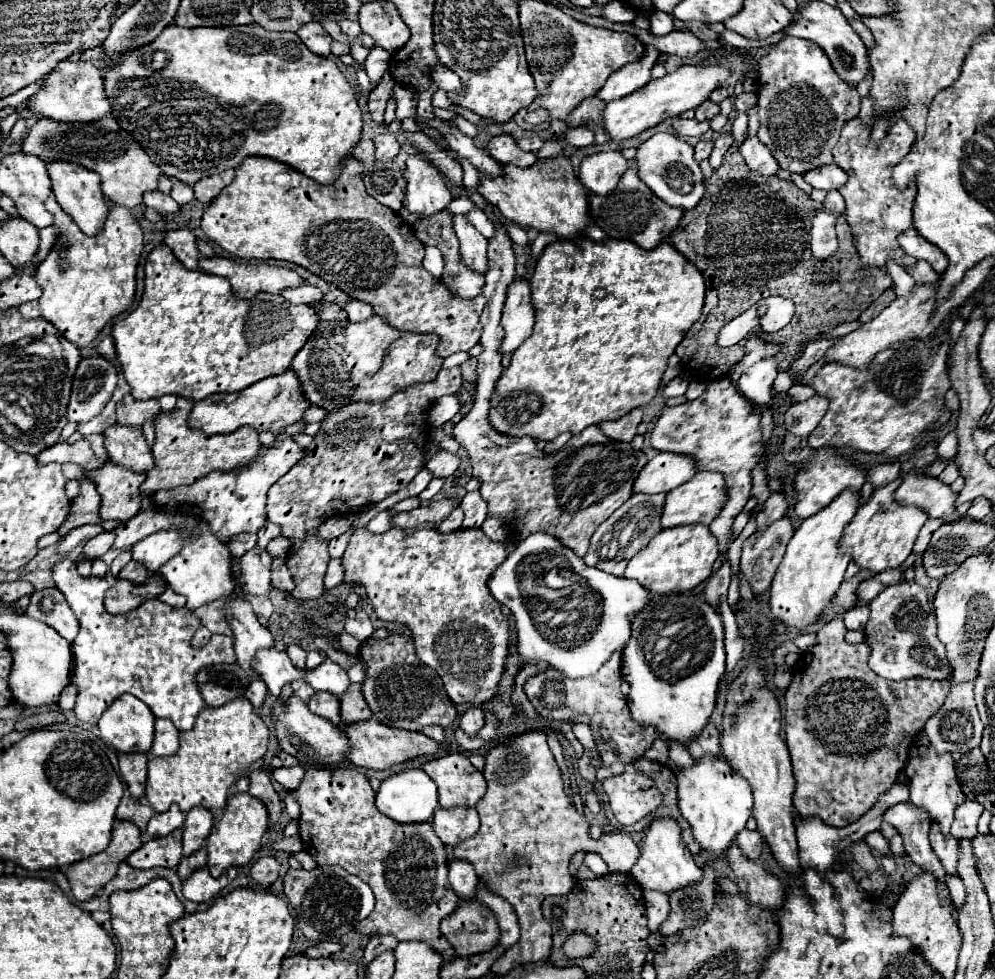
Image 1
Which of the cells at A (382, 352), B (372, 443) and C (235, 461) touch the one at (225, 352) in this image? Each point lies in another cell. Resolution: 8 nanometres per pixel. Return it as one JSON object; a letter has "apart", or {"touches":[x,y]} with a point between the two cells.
{"A":{"touches":[303,345]},"B":"apart","C":{"touches":[187,397]}}

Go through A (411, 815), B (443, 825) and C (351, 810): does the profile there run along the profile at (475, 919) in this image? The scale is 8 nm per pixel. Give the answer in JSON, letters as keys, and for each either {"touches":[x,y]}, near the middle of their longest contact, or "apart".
{"A":"apart","B":"apart","C":{"touches":[443,934]}}

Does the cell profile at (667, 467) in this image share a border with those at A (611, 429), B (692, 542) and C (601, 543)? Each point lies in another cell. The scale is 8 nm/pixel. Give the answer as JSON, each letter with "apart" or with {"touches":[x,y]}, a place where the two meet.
{"A":"apart","B":"apart","C":{"touches":[650,493]}}

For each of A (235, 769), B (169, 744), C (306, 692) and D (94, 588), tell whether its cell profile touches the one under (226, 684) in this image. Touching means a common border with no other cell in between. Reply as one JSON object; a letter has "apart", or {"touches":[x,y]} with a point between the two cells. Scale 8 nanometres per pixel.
{"A":{"touches":[225,702]},"B":"apart","C":"apart","D":{"touches":[204,668]}}

